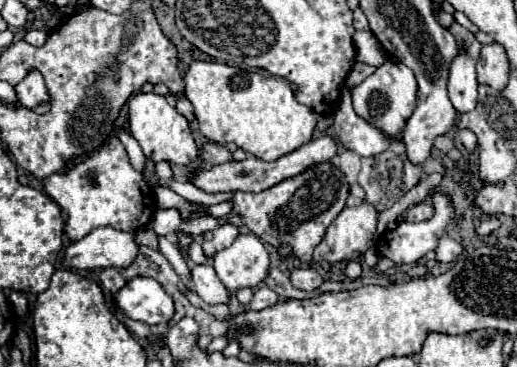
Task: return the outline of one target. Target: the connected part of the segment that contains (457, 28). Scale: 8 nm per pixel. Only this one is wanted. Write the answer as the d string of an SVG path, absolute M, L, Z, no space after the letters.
M453 23L449 27L457 41L457 57L449 65L449 81L447 81L447 93L457 109L457 113L473 111L477 105L477 79L475 79L475 63L479 59L481 43L475 39L475 35L467 29L463 29L459 23Z

